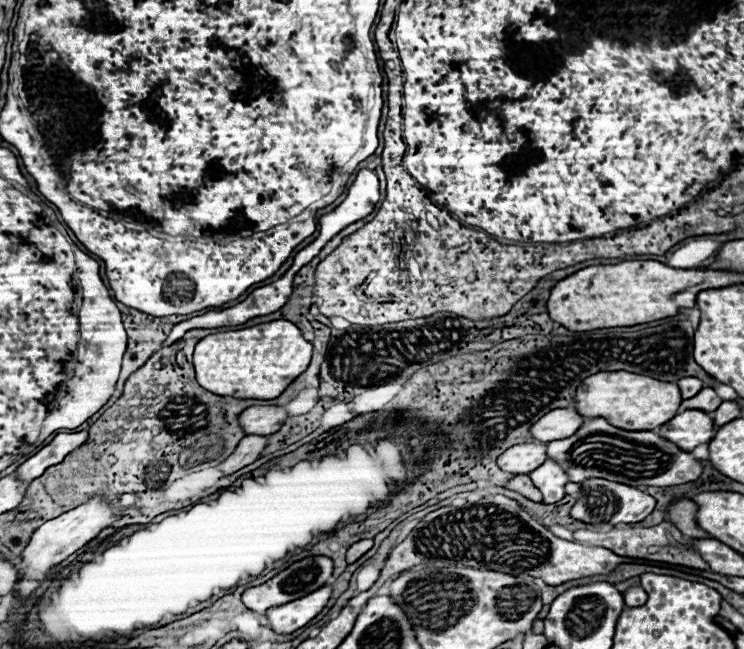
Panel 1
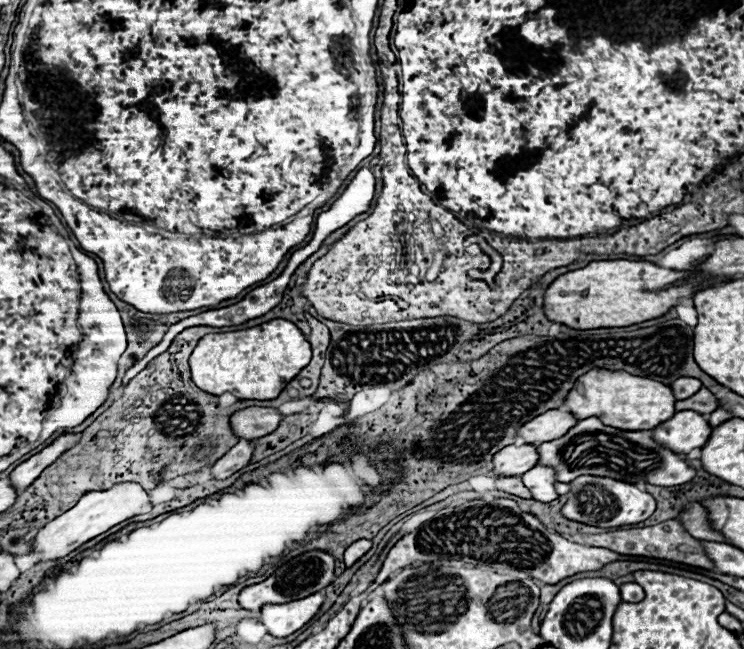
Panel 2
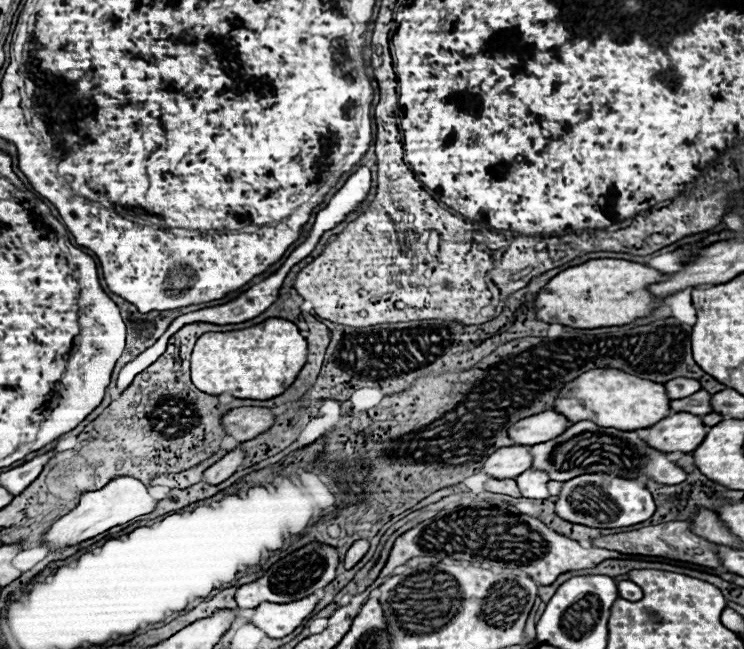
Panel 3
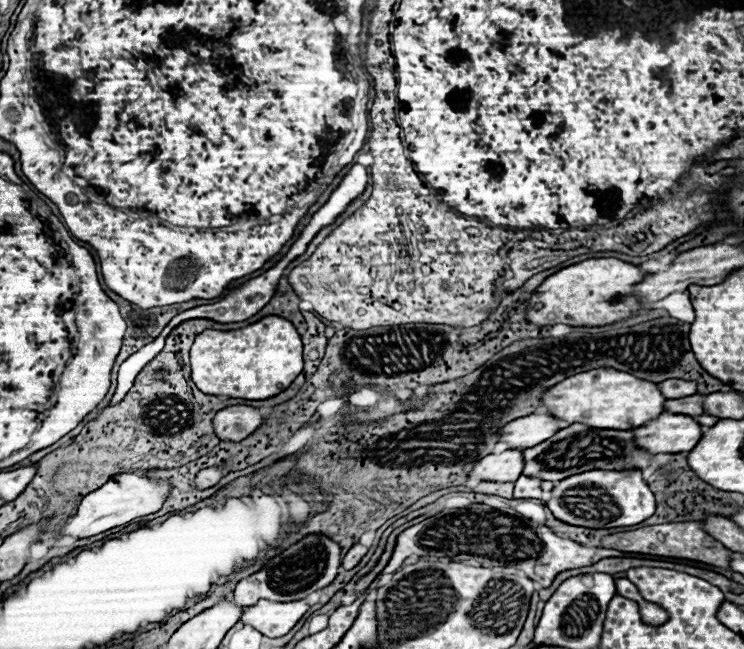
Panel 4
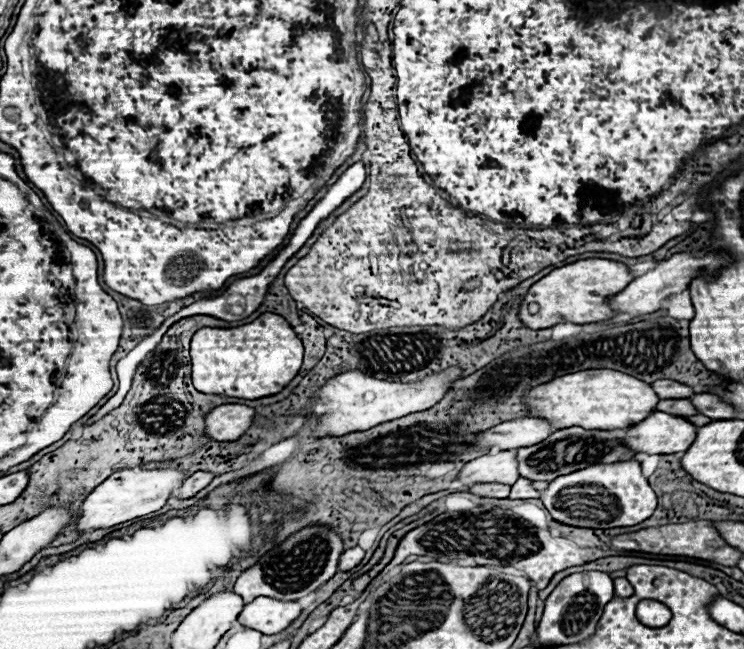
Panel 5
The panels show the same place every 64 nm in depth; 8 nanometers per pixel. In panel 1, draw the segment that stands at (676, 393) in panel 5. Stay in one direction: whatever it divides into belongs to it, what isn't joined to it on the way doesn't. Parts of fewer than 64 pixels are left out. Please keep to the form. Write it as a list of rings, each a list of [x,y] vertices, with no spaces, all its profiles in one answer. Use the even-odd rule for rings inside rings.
[[[680,378],[678,386],[680,386],[680,392],[682,392],[684,400],[692,398],[694,394],[698,394],[702,390],[702,382],[698,378]]]

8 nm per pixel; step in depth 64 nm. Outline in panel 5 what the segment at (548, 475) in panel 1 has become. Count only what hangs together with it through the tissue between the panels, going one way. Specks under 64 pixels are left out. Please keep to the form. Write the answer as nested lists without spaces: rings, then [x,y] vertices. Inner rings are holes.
[[[518,478],[518,482],[512,486],[510,500],[528,500],[528,498],[540,498],[540,492],[532,486],[532,480]]]

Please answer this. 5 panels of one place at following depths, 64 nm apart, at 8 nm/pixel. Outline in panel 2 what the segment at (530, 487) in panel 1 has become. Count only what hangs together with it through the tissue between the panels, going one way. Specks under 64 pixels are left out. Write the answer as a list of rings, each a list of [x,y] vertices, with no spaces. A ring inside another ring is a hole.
[[[520,476],[498,478],[498,480],[496,480],[496,488],[498,488],[498,490],[504,490],[504,492],[510,492],[510,494],[516,494],[516,496],[520,496],[520,498],[532,498],[532,492],[524,486],[524,482],[522,482]]]

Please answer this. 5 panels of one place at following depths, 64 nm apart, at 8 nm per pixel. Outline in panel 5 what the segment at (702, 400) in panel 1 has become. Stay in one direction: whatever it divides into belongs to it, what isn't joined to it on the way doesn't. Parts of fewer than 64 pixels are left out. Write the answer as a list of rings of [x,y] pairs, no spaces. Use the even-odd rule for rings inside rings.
[[[676,398],[676,400],[660,400],[656,410],[666,414],[680,414],[680,416],[694,416],[698,410],[692,404],[692,398]]]

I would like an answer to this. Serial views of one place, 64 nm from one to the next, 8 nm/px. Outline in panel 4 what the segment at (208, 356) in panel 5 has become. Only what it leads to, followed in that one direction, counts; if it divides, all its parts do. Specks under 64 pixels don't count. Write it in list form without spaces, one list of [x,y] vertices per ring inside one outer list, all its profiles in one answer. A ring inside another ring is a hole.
[[[266,316],[240,330],[204,330],[192,344],[190,362],[192,380],[204,394],[266,400],[288,388],[300,374],[302,338],[292,322],[280,316]]]

